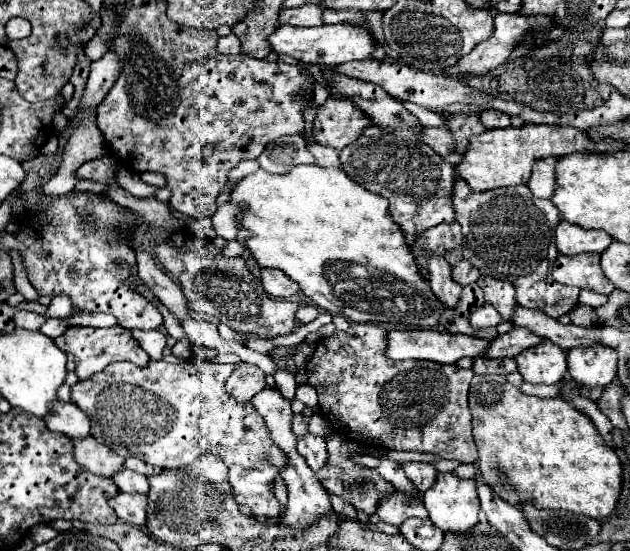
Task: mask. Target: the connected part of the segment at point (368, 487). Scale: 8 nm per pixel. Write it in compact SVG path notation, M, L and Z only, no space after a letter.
M329 436L327 440L327 452L329 452L329 462L325 468L321 468L317 472L317 478L321 482L321 486L329 492L329 494L337 494L341 496L345 502L349 502L351 506L355 506L357 510L363 510L365 514L373 514L377 510L377 504L381 500L381 496L385 492L391 492L393 486L389 482L385 482L381 476L375 474L375 470L367 470L361 466L355 466L347 454L349 452L357 452L359 444L351 442L351 440L343 440L341 436Z

